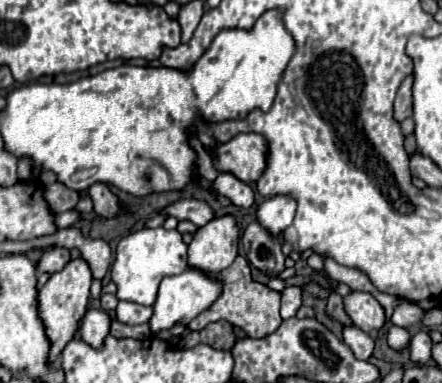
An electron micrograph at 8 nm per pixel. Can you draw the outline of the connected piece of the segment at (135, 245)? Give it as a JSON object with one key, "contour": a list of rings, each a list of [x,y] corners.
{"contour":[[[160,226],[160,228],[144,228],[124,236],[118,242],[116,258],[112,262],[110,274],[112,274],[112,282],[118,288],[116,290],[118,300],[152,306],[158,294],[160,280],[164,276],[182,274],[186,268],[188,268],[186,244],[182,242],[182,234],[178,230],[166,230]]]}

